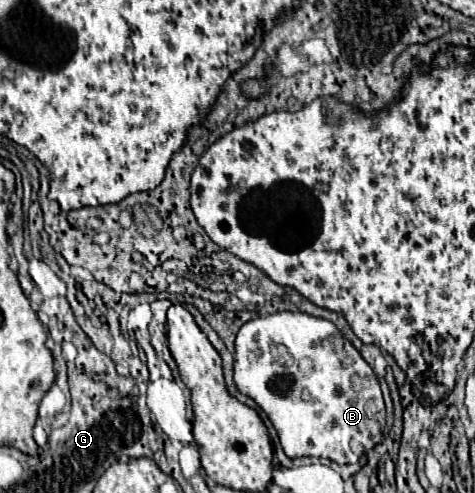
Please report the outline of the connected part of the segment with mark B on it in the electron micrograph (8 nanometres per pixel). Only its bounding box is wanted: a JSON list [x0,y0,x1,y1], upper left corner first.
[235,311,385,463]

